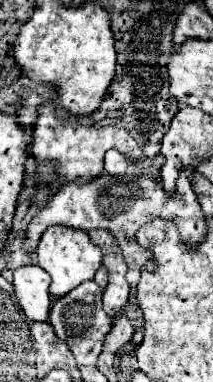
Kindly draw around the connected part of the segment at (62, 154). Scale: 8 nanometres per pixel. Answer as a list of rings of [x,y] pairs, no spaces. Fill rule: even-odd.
[[[45,103],[43,107],[39,107],[39,119],[37,125],[33,129],[33,157],[43,163],[43,161],[53,161],[57,165],[55,173],[65,181],[65,183],[75,183],[75,181],[83,181],[89,183],[95,177],[101,177],[103,171],[103,155],[109,149],[117,149],[121,151],[127,159],[131,161],[139,161],[143,159],[143,151],[137,145],[137,141],[121,127],[101,127],[101,125],[71,125],[69,121],[59,121],[55,117],[55,105],[53,103]]]

